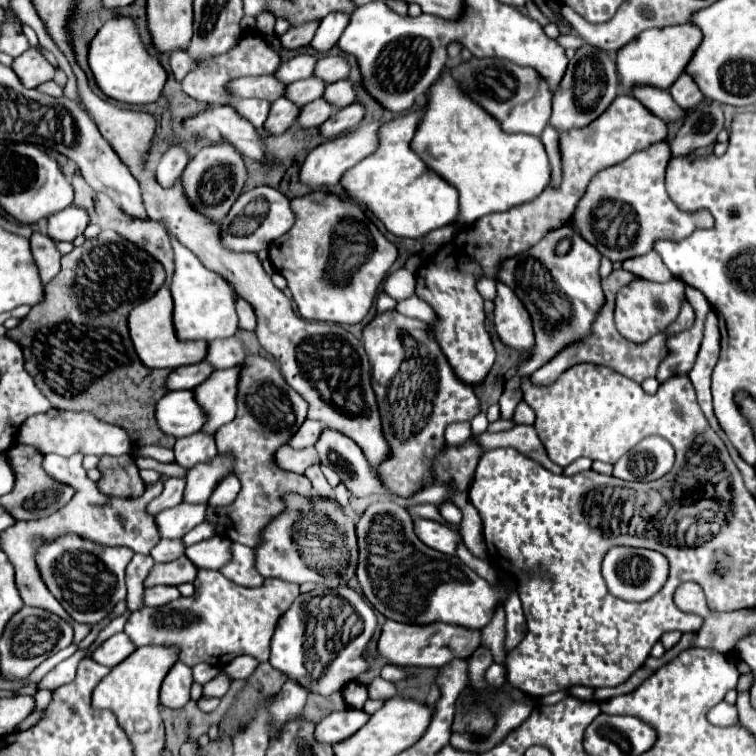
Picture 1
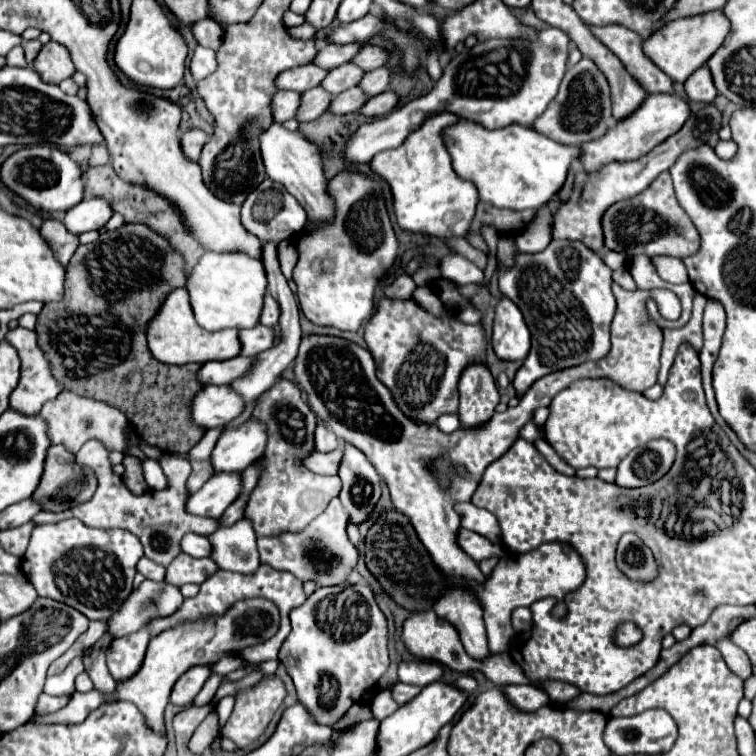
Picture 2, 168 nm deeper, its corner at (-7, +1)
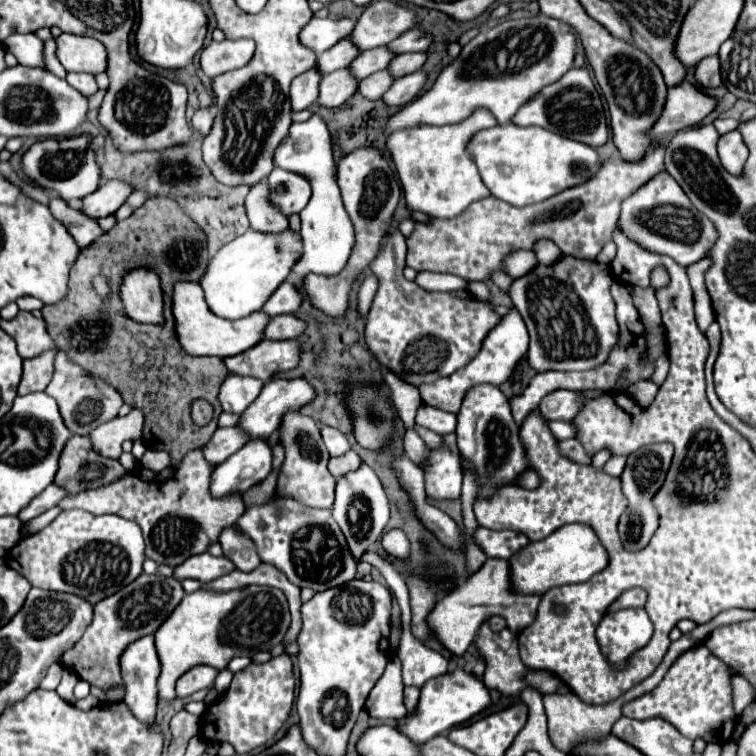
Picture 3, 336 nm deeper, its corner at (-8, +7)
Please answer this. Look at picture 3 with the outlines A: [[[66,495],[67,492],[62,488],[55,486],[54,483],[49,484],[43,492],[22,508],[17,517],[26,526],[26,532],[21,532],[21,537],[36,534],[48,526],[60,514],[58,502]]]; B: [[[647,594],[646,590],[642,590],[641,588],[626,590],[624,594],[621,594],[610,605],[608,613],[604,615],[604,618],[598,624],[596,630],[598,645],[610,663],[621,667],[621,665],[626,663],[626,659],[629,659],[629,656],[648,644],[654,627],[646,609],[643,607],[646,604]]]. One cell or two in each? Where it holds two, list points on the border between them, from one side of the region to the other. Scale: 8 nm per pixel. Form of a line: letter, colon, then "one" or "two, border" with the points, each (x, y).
A: two, border (57, 505), (50, 507), (24, 523)
B: two, border (643, 607), (626, 607), (608, 613)

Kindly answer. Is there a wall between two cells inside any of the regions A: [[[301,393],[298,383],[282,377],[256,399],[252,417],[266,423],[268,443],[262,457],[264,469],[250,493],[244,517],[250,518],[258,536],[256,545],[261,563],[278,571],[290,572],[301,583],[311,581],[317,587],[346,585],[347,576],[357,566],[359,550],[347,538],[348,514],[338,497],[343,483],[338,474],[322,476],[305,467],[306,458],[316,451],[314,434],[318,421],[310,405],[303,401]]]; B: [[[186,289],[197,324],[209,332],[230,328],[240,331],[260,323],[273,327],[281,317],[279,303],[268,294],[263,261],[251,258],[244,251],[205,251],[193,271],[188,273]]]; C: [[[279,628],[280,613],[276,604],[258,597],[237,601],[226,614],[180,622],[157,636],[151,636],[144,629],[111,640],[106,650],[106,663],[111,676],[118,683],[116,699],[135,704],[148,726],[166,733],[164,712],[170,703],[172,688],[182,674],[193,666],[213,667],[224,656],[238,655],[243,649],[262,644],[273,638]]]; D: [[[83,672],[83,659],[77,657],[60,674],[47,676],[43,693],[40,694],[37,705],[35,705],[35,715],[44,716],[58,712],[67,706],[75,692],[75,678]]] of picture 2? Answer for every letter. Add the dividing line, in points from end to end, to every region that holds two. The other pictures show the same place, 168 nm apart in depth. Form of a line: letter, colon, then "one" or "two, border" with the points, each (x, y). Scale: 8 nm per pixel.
A: two, border (337, 497), (333, 497), (324, 510), (303, 529), (283, 531), (277, 535), (258, 537)
B: two, border (267, 292), (263, 296), (263, 305), (259, 317), (260, 322)
C: two, border (152, 636), (148, 641), (143, 661), (138, 671), (131, 677), (118, 683)
D: two, border (43, 693), (50, 695), (72, 694)

